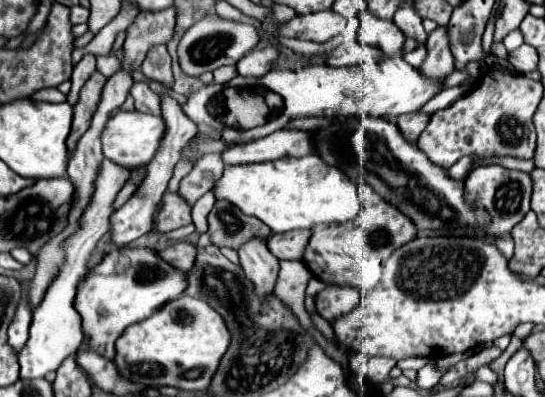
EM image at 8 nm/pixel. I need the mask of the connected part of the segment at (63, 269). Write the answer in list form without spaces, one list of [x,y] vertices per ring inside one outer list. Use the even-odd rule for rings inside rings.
[[[108,158],[102,160],[102,164],[98,168],[98,174],[96,174],[96,180],[94,180],[94,194],[90,198],[90,204],[88,204],[88,208],[84,210],[84,214],[78,222],[78,230],[74,234],[70,234],[62,244],[64,260],[62,260],[54,280],[46,288],[46,294],[44,294],[42,302],[34,310],[34,318],[32,318],[32,324],[30,324],[30,340],[18,352],[20,378],[22,380],[44,378],[48,372],[58,370],[58,366],[70,354],[74,354],[76,346],[80,346],[80,342],[84,340],[84,332],[82,332],[82,324],[80,324],[82,320],[80,320],[80,314],[74,308],[76,290],[78,290],[78,284],[88,274],[88,268],[86,268],[88,258],[92,256],[100,238],[104,234],[108,234],[108,230],[110,230],[110,216],[114,214],[112,204],[114,204],[116,194],[120,192],[120,188],[128,180],[128,176],[130,176],[130,172],[124,166],[120,166],[120,164],[116,164]]]

